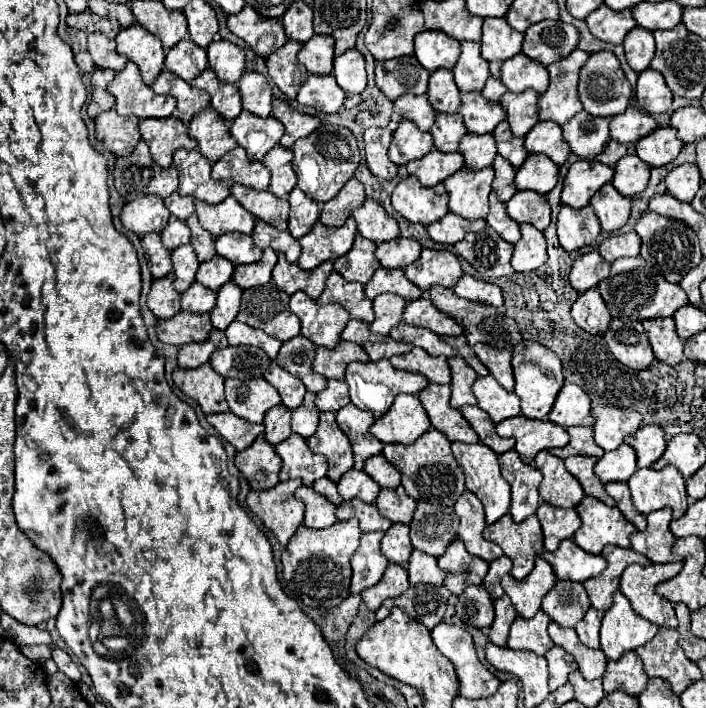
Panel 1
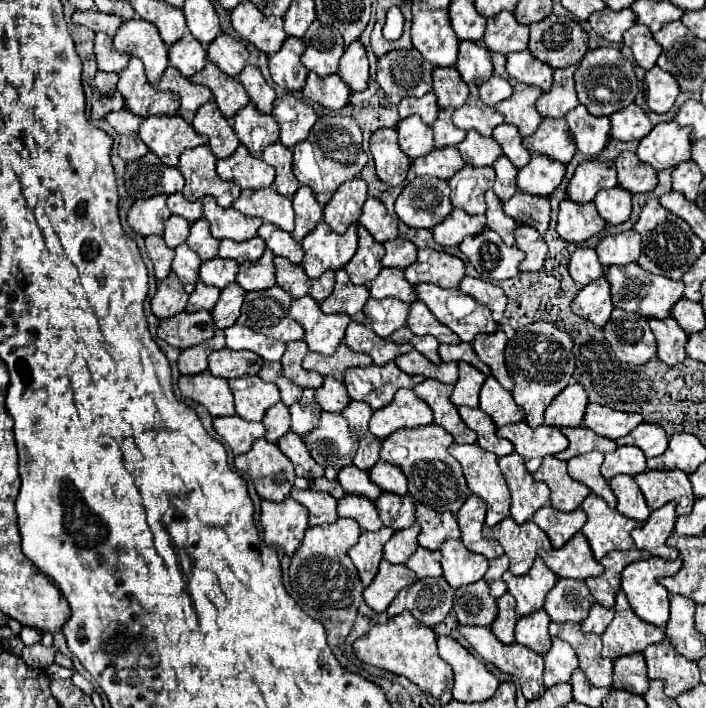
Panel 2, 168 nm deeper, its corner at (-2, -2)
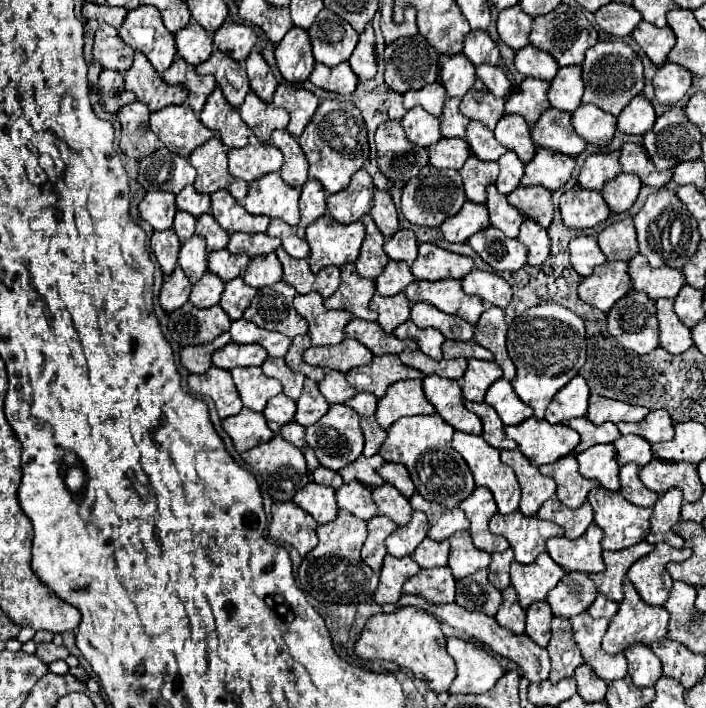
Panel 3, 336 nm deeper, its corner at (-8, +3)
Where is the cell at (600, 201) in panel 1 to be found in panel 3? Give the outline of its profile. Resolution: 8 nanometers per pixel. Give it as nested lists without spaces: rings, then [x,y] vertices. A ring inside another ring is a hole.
[[[620,174],[604,186],[602,196],[612,212],[626,212],[636,202],[640,186],[640,178],[634,174]]]

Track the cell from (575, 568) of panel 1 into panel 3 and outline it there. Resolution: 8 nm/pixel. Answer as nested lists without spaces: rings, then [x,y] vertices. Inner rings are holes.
[[[590,524],[590,528],[576,540],[550,538],[548,554],[568,572],[604,572],[606,564],[602,560],[602,538],[602,530],[596,524]]]

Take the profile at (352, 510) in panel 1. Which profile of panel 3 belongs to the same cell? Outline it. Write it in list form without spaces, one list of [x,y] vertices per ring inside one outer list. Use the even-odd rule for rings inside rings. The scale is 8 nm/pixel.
[[[348,482],[348,484],[342,484],[338,490],[336,490],[336,502],[342,510],[348,510],[352,512],[354,516],[362,518],[362,520],[370,520],[374,516],[378,516],[376,512],[376,504],[372,500],[372,492],[360,484],[360,482]]]

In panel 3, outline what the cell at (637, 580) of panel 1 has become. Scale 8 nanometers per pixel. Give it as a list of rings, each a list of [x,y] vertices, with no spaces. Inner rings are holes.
[[[656,544],[654,550],[632,564],[628,578],[650,606],[662,606],[668,600],[674,580],[666,572],[668,562],[684,562],[690,558],[690,548],[670,548],[668,544]]]

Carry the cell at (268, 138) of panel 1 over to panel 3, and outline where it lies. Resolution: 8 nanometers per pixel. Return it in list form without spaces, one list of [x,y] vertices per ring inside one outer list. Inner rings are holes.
[[[250,92],[244,100],[244,104],[238,108],[240,118],[248,124],[248,128],[254,132],[254,136],[266,144],[274,130],[282,130],[288,126],[288,112],[284,108],[278,108],[270,102],[260,100],[254,92]]]

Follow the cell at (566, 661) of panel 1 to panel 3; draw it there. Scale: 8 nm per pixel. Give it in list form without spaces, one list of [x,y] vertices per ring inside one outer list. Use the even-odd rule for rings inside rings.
[[[554,618],[552,620],[552,640],[546,646],[552,660],[550,670],[550,682],[556,684],[562,678],[568,678],[574,674],[574,668],[584,662],[576,642],[572,640],[572,626],[566,618]]]

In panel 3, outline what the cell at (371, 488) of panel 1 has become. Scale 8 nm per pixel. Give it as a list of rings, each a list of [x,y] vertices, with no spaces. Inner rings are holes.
[[[380,454],[370,456],[370,458],[358,456],[358,460],[352,462],[352,464],[348,464],[348,466],[344,466],[340,470],[340,474],[342,474],[344,482],[358,480],[358,482],[362,482],[368,488],[376,488],[376,486],[382,486],[384,484],[384,480],[378,474],[378,468],[382,464],[384,464],[384,458]]]

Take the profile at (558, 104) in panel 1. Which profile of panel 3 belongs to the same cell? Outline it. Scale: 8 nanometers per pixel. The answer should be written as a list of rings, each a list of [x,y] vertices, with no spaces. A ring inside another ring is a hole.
[[[566,66],[560,68],[556,78],[550,82],[548,102],[558,110],[572,112],[582,104],[580,102],[582,92],[584,92],[584,84],[582,84],[580,66]]]

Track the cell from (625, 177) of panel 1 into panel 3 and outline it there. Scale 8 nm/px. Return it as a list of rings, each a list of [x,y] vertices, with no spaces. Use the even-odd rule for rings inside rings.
[[[628,142],[628,144],[622,146],[620,166],[622,166],[622,172],[636,174],[642,180],[642,184],[652,186],[652,188],[662,188],[664,184],[668,184],[672,180],[672,172],[670,170],[658,172],[654,168],[652,160],[648,158],[646,150],[640,144]]]

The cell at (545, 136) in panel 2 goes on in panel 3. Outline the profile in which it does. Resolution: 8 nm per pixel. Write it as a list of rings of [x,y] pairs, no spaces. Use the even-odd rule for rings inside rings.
[[[548,108],[540,116],[536,126],[530,130],[530,136],[536,146],[564,152],[568,156],[578,156],[586,148],[586,142],[570,124],[570,112],[562,112],[556,108]]]

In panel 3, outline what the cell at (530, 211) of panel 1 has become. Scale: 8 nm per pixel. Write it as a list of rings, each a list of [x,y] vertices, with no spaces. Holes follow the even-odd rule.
[[[518,186],[514,192],[508,194],[508,202],[514,208],[518,208],[526,218],[536,220],[544,228],[548,228],[552,224],[554,206],[552,206],[552,194],[546,188]]]

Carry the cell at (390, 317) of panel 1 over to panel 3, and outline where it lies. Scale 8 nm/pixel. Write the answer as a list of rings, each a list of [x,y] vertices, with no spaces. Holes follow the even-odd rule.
[[[374,294],[374,298],[370,300],[370,308],[378,312],[378,324],[386,334],[392,334],[396,326],[404,324],[410,318],[410,302],[404,294],[396,294],[388,298]]]

